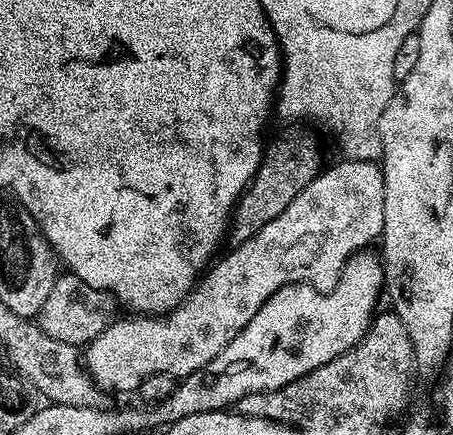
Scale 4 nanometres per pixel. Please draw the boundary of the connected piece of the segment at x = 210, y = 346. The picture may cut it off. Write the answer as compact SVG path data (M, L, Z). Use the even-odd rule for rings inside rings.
M348 158L344 159L341 163L343 164L333 164L330 168L328 165L328 167L321 171L321 173L313 179L311 186L307 186L307 190L299 190L299 194L291 201L291 206L287 206L287 210L283 210L283 214L278 214L276 218L271 218L271 222L267 222L267 226L263 226L263 230L259 230L251 238L247 238L247 242L232 245L232 247L228 249L230 252L227 253L225 257L222 255L220 259L202 275L201 279L197 281L193 291L190 292L189 295L186 296L184 302L178 304L173 311L164 314L137 314L129 318L133 320L118 320L117 318L110 322L94 340L88 343L83 352L83 364L93 383L106 393L136 393L141 387L142 380L146 380L151 374L155 374L156 372L162 372L174 378L184 378L195 370L207 366L207 362L211 362L211 358L215 358L215 354L219 354L219 350L223 350L223 346L227 346L227 342L231 342L231 338L235 338L235 334L239 334L239 330L243 330L243 326L247 326L247 322L251 322L251 318L255 318L255 314L259 314L263 302L267 302L267 298L271 298L273 294L279 290L283 290L285 286L291 286L292 284L310 284L312 288L320 292L331 291L339 282L341 271L346 262L348 262L355 253L372 245L369 243L371 243L372 240L374 243L374 241L380 237L381 231L383 230L383 174L381 173L380 163L370 162L368 160L350 160Z

